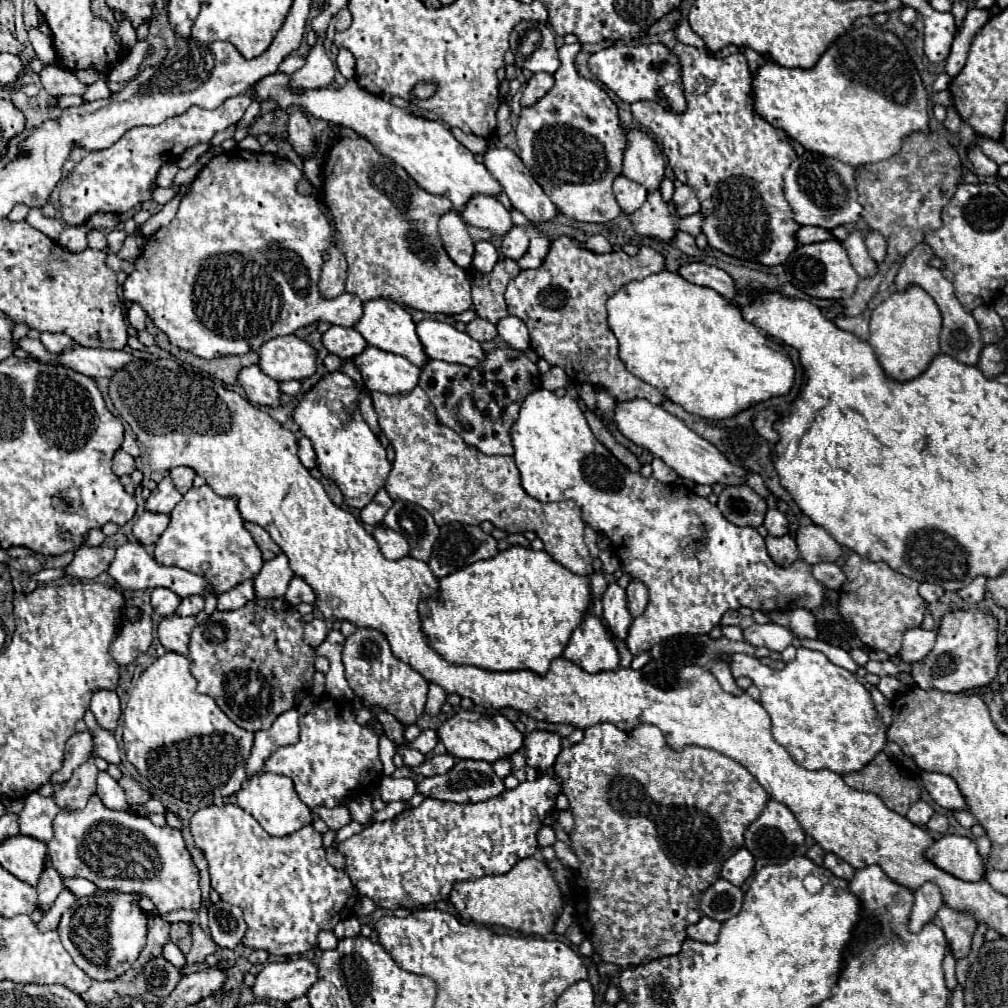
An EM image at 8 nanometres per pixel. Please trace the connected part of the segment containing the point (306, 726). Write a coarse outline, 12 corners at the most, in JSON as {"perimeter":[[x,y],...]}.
{"perimeter":[[321,699],[301,739],[263,771],[287,775],[307,807],[335,807],[379,783],[381,725]]}

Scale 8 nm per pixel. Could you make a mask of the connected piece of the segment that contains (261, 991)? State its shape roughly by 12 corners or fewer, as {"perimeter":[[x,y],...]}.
{"perimeter":[[311,959],[267,963],[253,993],[289,1003],[319,979]]}

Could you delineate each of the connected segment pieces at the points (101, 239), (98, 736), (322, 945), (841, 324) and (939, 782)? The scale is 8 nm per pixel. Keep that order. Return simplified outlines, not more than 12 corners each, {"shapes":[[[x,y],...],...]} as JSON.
{"shapes":[[[97,229],[87,233],[91,249],[107,247],[105,235]],[[91,711],[85,723],[95,733],[95,753],[107,763],[120,764],[115,737],[101,729]],[[333,931],[319,933],[319,949],[335,949],[337,937]],[[841,315],[835,319],[839,329],[869,339],[869,323],[861,315]],[[923,773],[925,789],[947,811],[969,811],[957,783]]]}

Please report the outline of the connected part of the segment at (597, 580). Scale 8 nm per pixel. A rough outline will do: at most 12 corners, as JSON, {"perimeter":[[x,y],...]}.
{"perimeter":[[603,573],[591,575],[591,589],[595,597],[601,597],[607,581]]}

